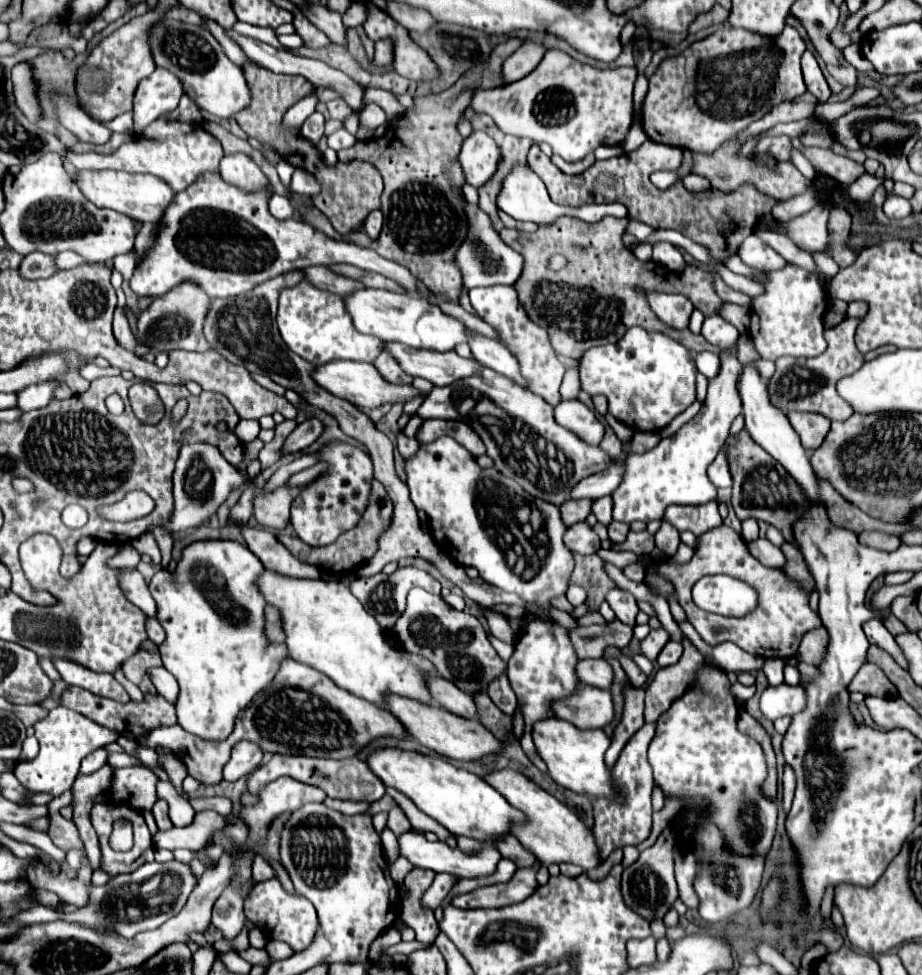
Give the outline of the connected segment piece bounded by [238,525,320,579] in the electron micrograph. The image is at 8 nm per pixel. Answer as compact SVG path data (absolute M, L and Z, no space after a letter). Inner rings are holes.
M238 525L242 529L242 537L248 549L262 561L266 569L274 569L278 573L302 579L320 579L320 571L314 565L302 563L276 539L276 535L268 529L256 529L248 525Z

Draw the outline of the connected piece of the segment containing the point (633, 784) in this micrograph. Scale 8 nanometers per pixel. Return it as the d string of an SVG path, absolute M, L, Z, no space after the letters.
M646 723L622 749L618 763L612 769L612 783L614 789L618 789L620 797L624 799L622 803L614 803L606 797L596 797L592 801L592 809L594 809L594 841L598 845L600 851L600 859L604 861L616 847L624 847L624 845L638 845L642 843L648 835L650 835L650 827L652 827L652 803L650 803L650 795L652 795L652 787L654 787L654 777L652 777L652 767L648 763L646 751L648 745L654 737L654 723Z

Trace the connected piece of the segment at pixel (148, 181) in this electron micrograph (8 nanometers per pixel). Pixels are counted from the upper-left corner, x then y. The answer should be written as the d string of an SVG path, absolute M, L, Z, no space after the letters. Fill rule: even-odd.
M80 169L76 171L72 181L96 207L114 209L144 223L146 221L158 223L158 217L162 217L162 209L166 209L166 205L170 205L170 201L174 199L174 191L164 181L158 181L158 177L150 177L150 175L132 175L126 171Z

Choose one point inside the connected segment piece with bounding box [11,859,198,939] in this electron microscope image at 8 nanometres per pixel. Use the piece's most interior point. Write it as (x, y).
(140, 901)

